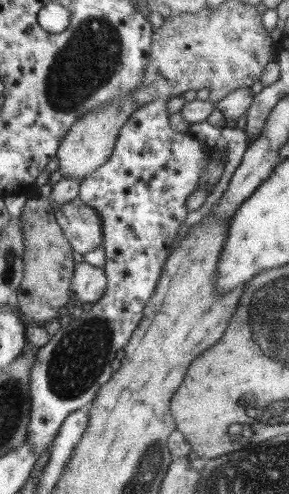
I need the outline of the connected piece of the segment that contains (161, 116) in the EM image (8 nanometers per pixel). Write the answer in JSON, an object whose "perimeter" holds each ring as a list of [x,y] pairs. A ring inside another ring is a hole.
{"perimeter":[[[156,98],[136,108],[116,139],[111,156],[104,165],[80,179],[77,199],[96,210],[100,218],[103,240],[100,246],[104,252],[104,271],[107,288],[100,300],[92,303],[88,311],[75,312],[68,324],[59,327],[42,347],[36,348],[32,368],[29,371],[28,395],[31,399],[31,413],[28,418],[26,443],[41,456],[60,430],[69,413],[89,406],[101,386],[112,376],[109,364],[115,352],[128,344],[133,330],[144,316],[143,306],[153,297],[159,284],[159,272],[167,254],[171,253],[177,230],[187,216],[185,200],[199,182],[199,172],[206,168],[213,149],[197,142],[190,134],[174,132],[169,127],[169,113],[165,109],[167,100]]]}

